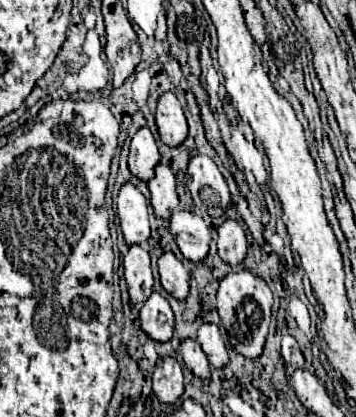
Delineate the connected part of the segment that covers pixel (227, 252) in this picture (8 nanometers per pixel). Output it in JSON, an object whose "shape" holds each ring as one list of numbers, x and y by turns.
{"shape":[[226,220,218,228,218,254,228,266,238,266,246,258,248,240,236,220]]}

